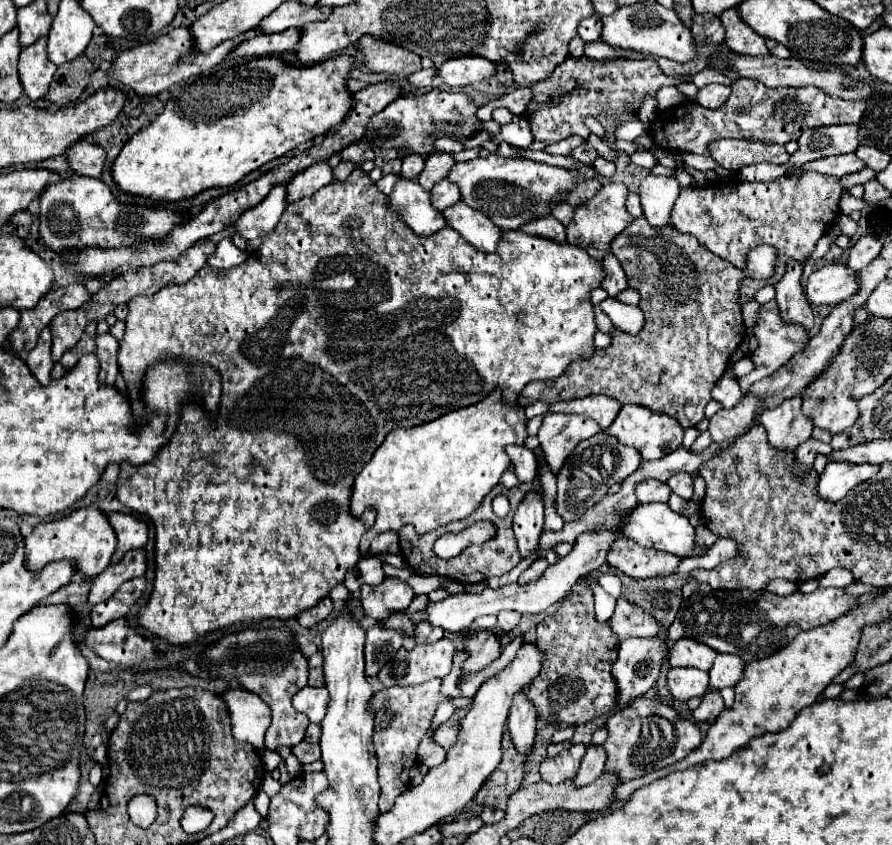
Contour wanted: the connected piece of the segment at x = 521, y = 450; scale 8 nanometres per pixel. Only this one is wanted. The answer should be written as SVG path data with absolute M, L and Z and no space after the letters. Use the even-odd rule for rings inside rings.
M511 444L511 446L505 446L505 454L511 458L515 466L515 476L521 482L531 482L537 476L537 458L533 450L519 444Z

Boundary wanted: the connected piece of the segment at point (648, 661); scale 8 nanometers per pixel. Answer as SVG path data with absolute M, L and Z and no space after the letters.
M629 638L619 646L619 658L611 670L619 690L615 712L625 708L631 698L643 696L657 682L665 658L667 646L657 638Z

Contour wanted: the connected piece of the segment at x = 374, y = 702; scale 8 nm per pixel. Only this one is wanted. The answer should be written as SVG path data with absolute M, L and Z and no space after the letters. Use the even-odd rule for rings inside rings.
M433 678L429 682L423 682L419 686L391 686L383 688L373 694L369 702L369 712L377 716L377 712L389 712L391 722L387 728L375 732L375 756L377 756L377 774L379 774L379 784L381 784L381 800L379 800L379 810L381 814L387 812L395 798L407 790L409 786L409 770L411 766L419 760L417 748L421 744L421 738L433 736L433 714L441 702L449 702L451 698L441 692L441 678Z

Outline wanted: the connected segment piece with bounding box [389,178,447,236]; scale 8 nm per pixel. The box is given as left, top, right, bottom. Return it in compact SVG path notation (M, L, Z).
M401 178L389 196L389 204L419 236L431 236L447 226L443 212L431 204L431 192L417 180Z

